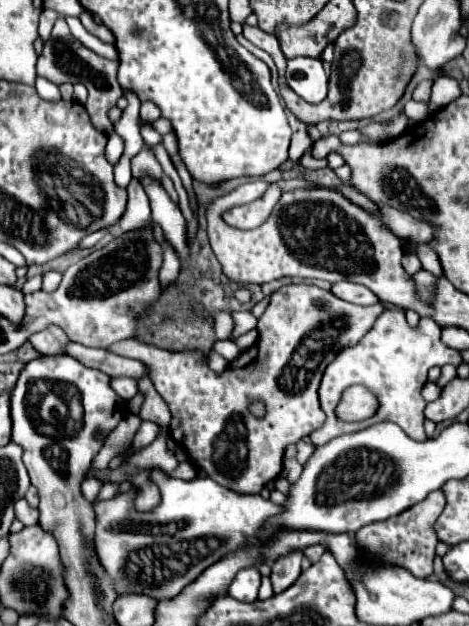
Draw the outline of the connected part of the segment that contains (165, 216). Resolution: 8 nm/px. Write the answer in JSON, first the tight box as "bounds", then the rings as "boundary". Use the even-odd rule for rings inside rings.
{"bounds":[142,178,190,258],"boundary":[[[142,178],[142,186],[150,198],[152,220],[158,222],[164,230],[164,240],[176,248],[180,258],[188,258],[190,246],[186,244],[186,220],[184,220],[178,204],[174,204],[168,198],[168,194],[160,186],[160,182]]]}

